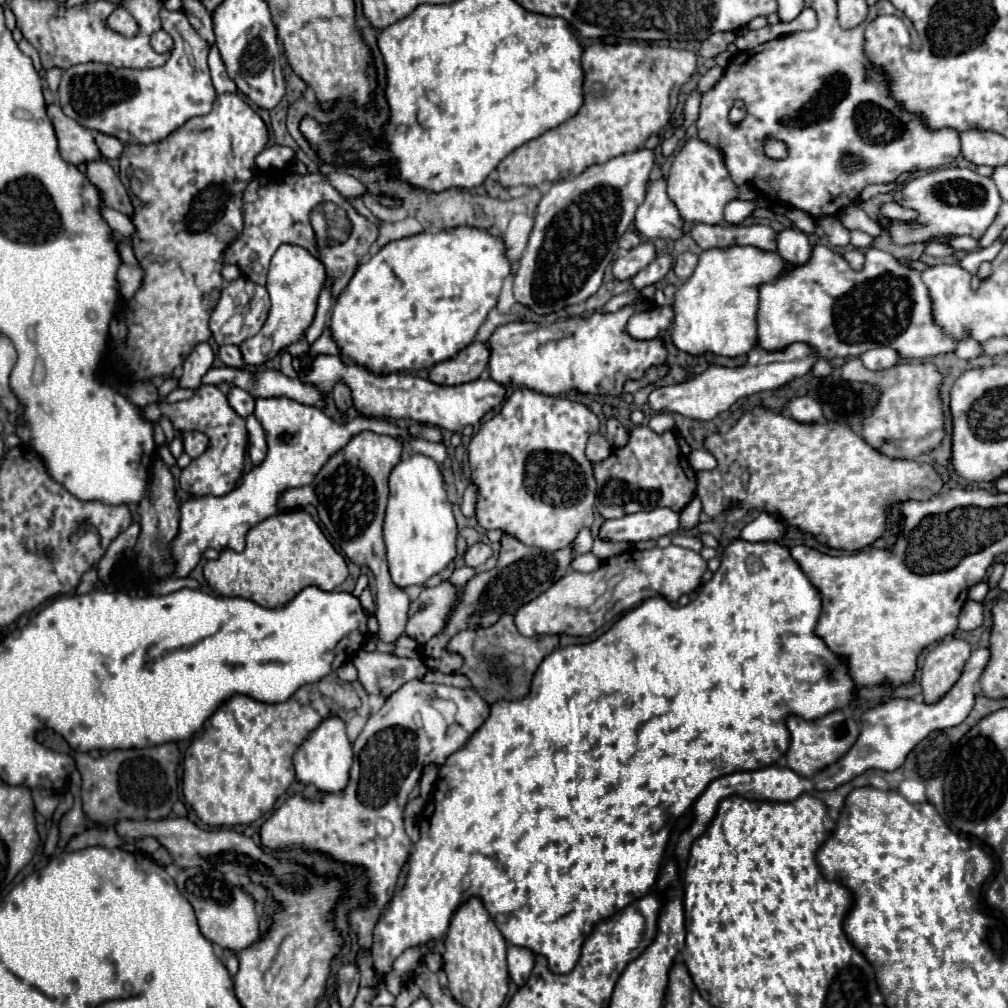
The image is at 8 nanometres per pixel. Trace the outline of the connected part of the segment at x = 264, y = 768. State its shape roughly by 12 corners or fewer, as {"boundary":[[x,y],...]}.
{"boundary":[[235,694],[185,752],[209,826],[259,820],[323,718]]}

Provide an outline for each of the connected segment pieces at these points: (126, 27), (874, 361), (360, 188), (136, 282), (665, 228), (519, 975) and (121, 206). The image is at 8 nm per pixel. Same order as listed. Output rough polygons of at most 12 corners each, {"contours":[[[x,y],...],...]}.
{"contours":[[[125,8],[109,16],[109,28],[123,36],[137,34],[137,22]],[[873,348],[861,360],[869,370],[885,370],[901,360],[893,348]],[[339,170],[327,180],[345,196],[363,196],[365,186]],[[119,238],[123,260],[119,295],[129,300],[141,286],[143,268],[125,238]],[[655,180],[637,208],[643,238],[679,238],[683,220]],[[507,946],[507,966],[517,986],[527,982],[535,954]],[[105,160],[87,164],[103,204],[131,216],[131,198]]]}

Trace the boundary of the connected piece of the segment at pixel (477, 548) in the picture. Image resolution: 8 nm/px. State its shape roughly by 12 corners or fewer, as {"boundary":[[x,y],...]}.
{"boundary":[[473,544],[465,554],[465,564],[481,568],[493,556],[489,544]]}

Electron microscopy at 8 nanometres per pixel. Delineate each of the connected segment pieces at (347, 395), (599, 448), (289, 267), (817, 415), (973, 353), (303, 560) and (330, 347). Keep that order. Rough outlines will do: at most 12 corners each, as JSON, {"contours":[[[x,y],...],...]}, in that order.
{"contours":[[[343,384],[333,388],[333,400],[339,412],[351,408],[351,390]],[[599,432],[587,442],[587,458],[595,462],[611,454],[611,444]],[[281,244],[265,284],[271,310],[241,344],[261,366],[303,336],[327,272]],[[791,398],[785,410],[797,422],[823,420],[820,401]],[[961,340],[955,352],[959,358],[977,358],[983,344]],[[305,510],[255,524],[203,574],[221,596],[281,608],[335,590],[345,558]],[[329,330],[311,344],[311,358],[317,354],[339,354]]]}

